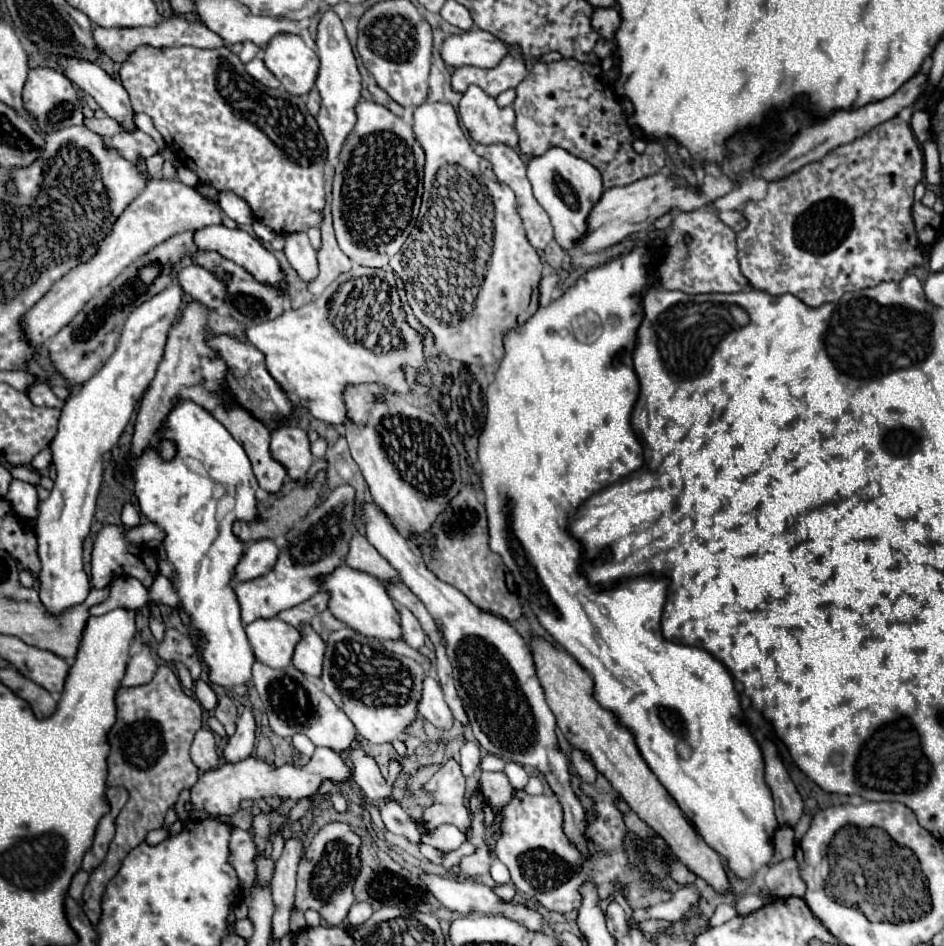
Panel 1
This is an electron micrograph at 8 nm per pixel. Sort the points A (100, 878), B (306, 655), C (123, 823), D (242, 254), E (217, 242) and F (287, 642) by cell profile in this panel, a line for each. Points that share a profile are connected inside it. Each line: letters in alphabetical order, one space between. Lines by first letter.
A C
B
D E
F

